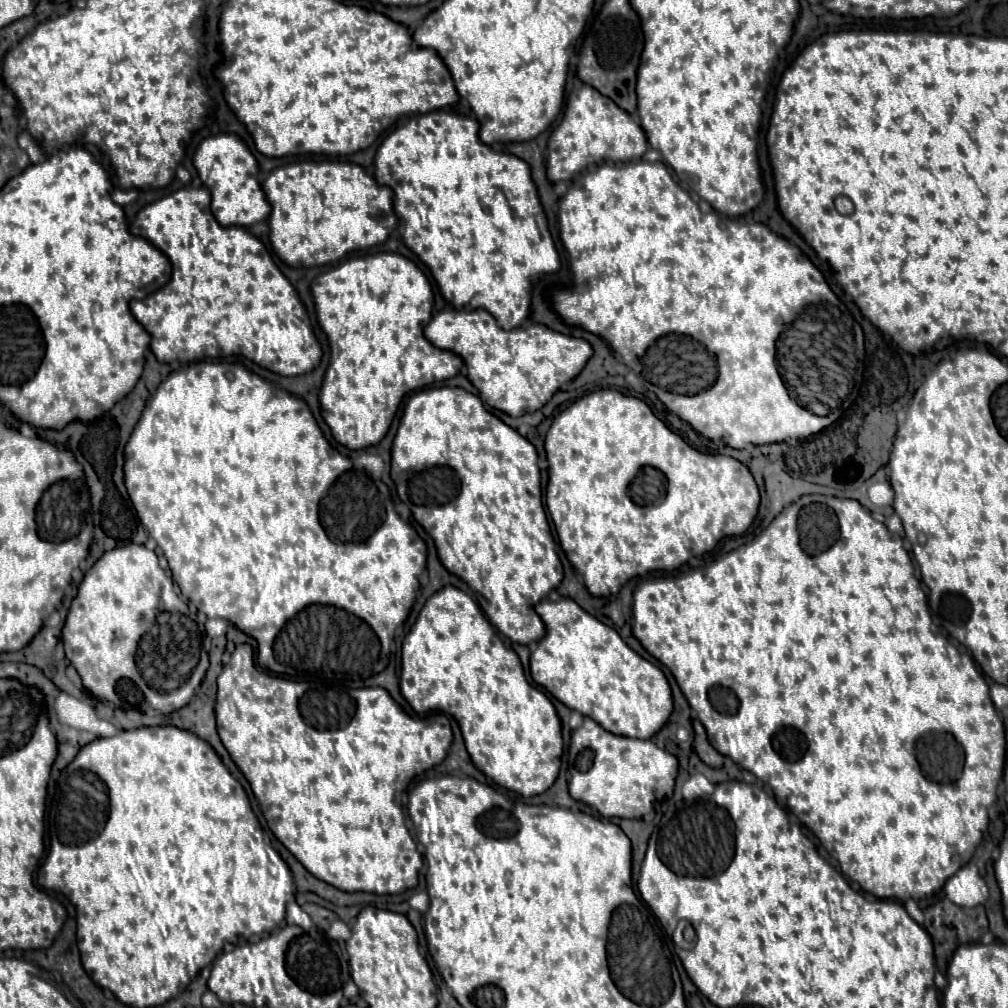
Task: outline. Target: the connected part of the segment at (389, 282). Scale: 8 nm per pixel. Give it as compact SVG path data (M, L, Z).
M396 253L348 259L318 275L312 281L310 291L316 305L318 325L326 333L332 351L318 395L320 413L330 427L332 437L340 445L346 445L348 449L366 449L380 443L406 393L450 379L460 371L462 359L458 355L436 349L422 335L422 329L428 325L432 315L434 293L426 275L410 259Z

